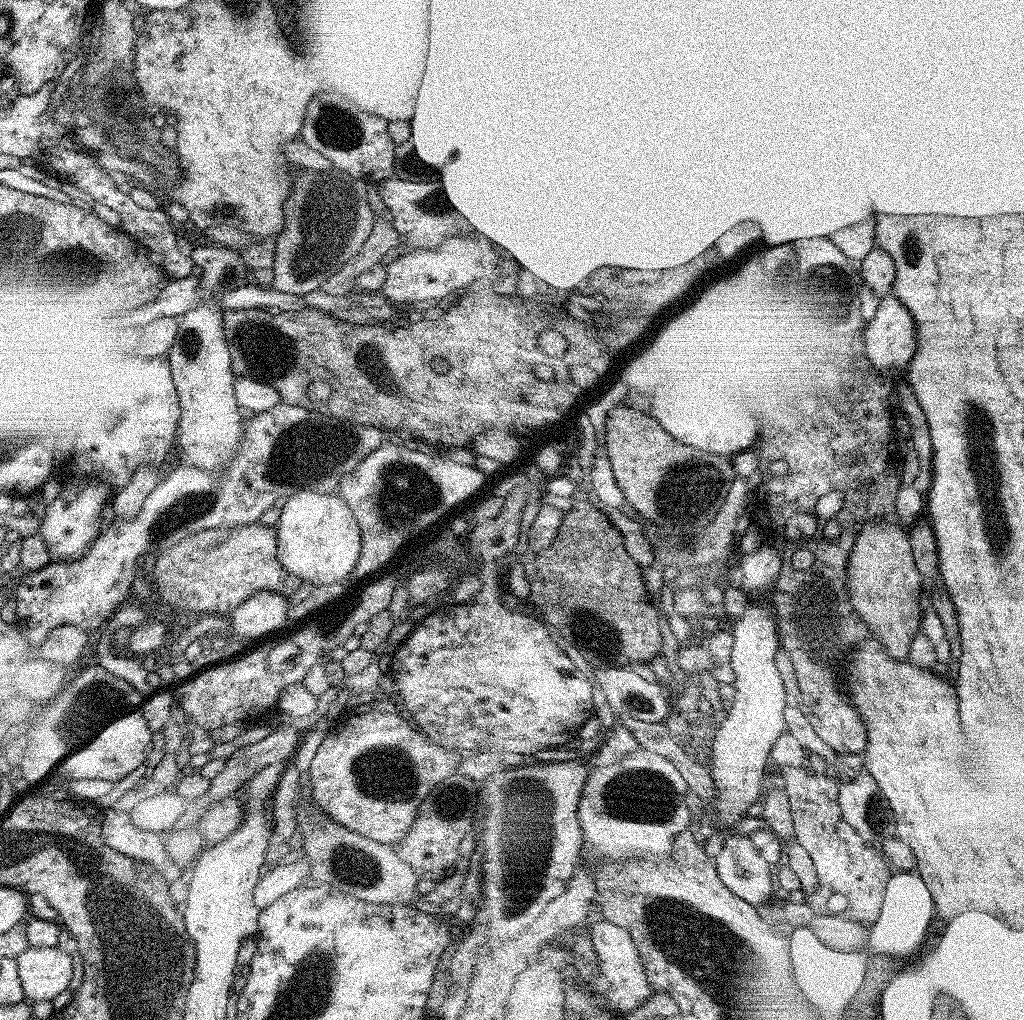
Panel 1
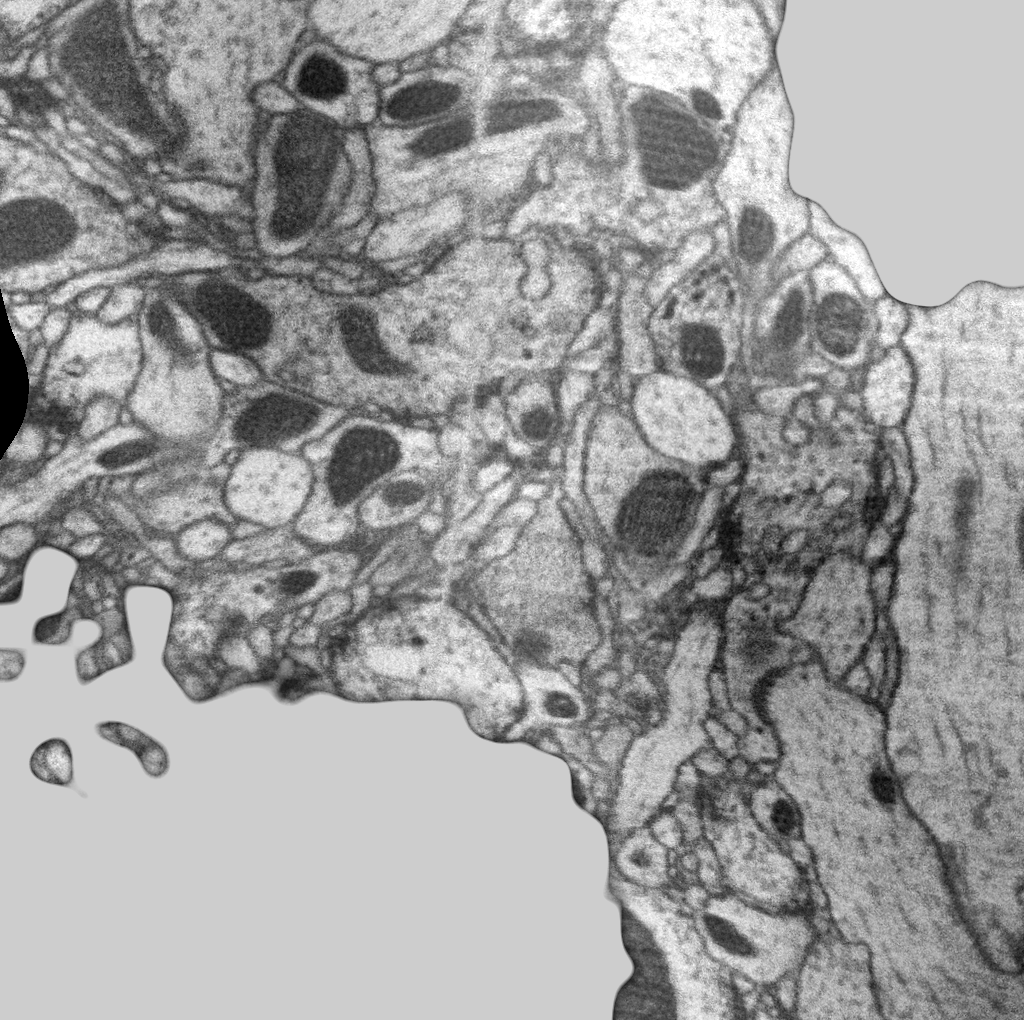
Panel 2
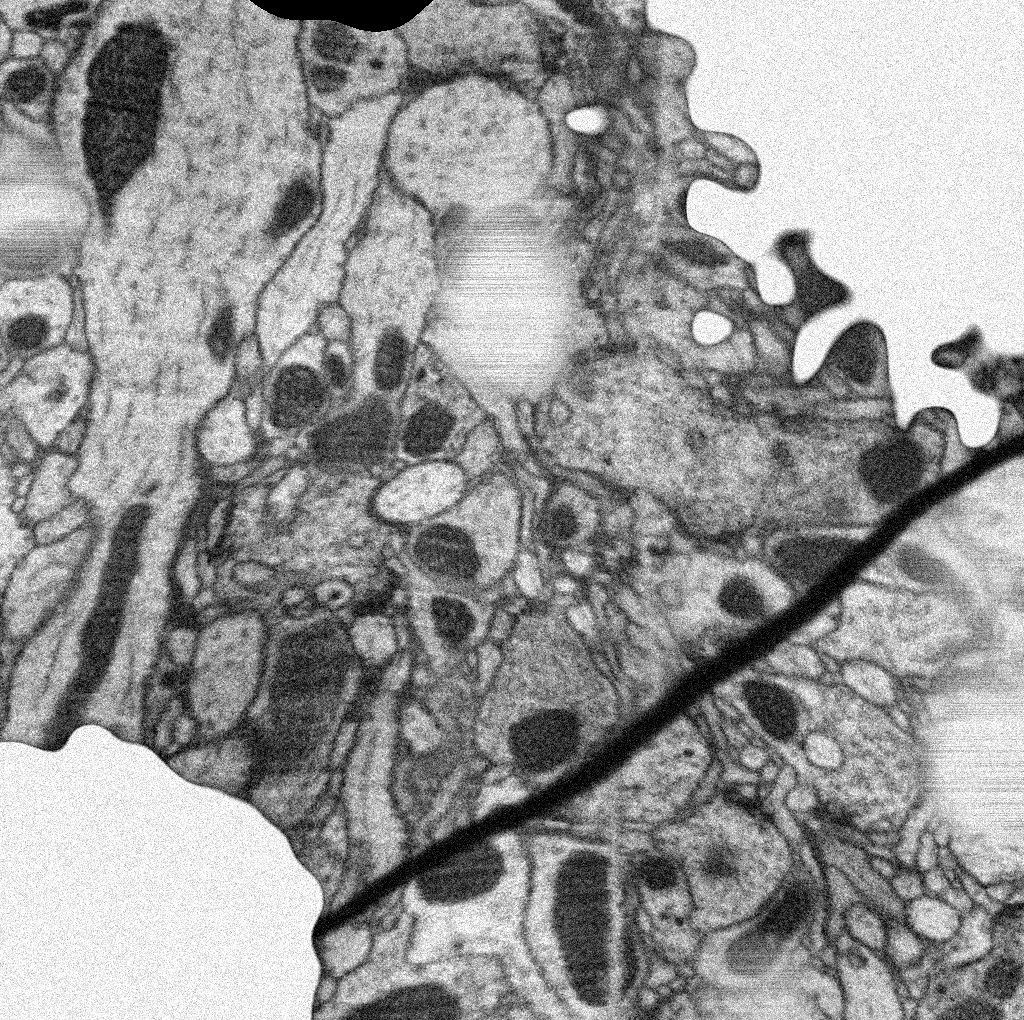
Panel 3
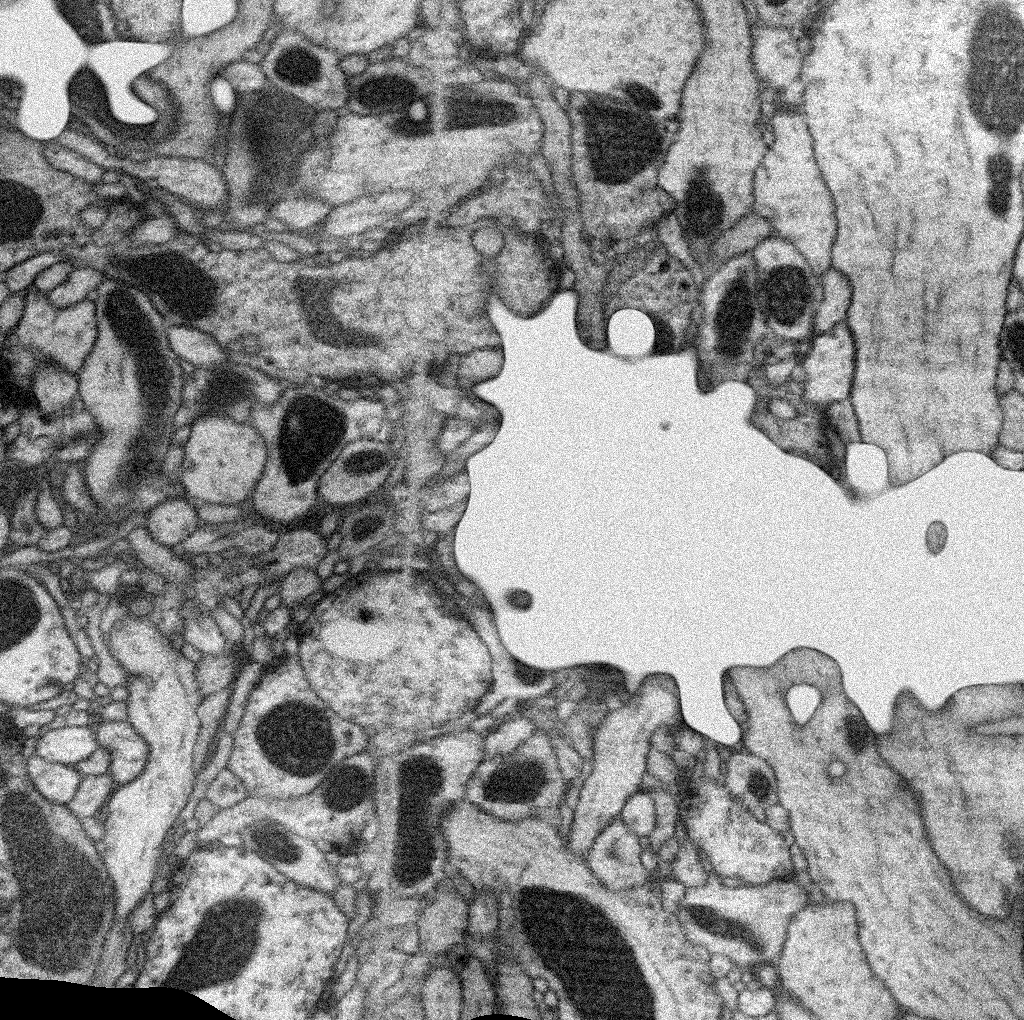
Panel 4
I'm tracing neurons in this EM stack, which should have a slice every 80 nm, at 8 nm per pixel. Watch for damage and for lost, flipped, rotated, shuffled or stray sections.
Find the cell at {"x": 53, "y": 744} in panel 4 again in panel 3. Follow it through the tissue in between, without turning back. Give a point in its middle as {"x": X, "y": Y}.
{"x": 933, "y": 919}

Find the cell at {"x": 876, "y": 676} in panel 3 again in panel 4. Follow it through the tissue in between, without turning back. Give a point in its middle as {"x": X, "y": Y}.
{"x": 169, "y": 522}

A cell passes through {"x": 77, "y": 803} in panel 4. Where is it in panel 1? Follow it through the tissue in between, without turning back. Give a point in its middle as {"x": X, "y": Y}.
{"x": 184, "y": 846}

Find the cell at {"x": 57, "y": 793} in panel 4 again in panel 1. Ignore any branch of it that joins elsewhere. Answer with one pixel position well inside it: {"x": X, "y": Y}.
{"x": 139, "y": 846}

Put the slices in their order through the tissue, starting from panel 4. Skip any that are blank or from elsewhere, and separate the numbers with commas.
4, 2, 1, 3

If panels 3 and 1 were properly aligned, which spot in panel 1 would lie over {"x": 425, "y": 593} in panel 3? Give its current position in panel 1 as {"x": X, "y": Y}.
{"x": 712, "y": 530}

